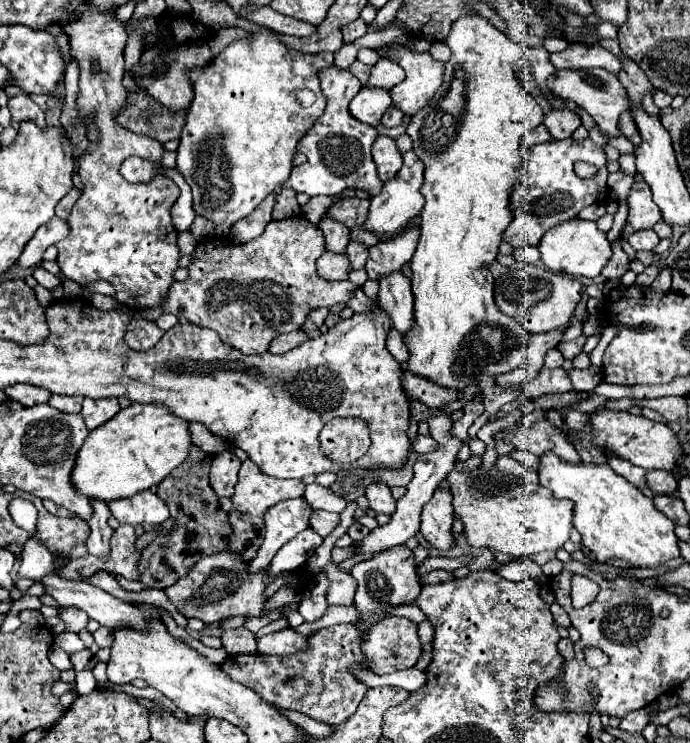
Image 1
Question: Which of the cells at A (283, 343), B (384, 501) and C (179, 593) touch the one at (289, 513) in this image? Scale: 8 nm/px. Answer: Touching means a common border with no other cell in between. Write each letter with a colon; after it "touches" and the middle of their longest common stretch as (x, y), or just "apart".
A: apart
B: apart
C: touches (255, 571)

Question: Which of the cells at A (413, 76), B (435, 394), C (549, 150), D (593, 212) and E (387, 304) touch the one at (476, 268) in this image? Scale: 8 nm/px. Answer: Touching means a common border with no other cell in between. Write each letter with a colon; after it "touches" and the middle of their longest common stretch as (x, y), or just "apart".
A: touches (433, 95)
B: touches (430, 380)
C: touches (510, 194)
D: apart
E: touches (413, 309)

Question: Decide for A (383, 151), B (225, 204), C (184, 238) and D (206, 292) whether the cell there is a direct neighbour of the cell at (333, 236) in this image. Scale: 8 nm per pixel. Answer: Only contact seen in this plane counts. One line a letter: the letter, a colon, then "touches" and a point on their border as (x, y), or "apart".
A: apart
B: apart
C: apart
D: touches (323, 238)

